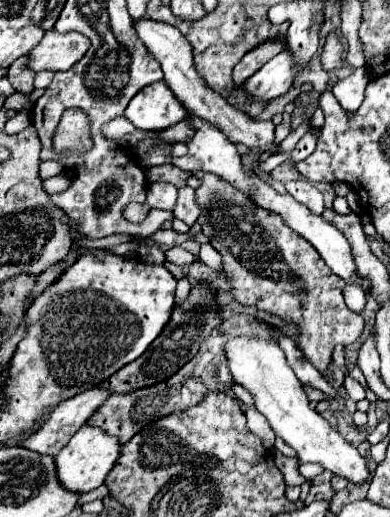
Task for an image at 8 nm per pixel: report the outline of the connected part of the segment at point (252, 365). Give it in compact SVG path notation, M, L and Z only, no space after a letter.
M235 336L225 344L223 350L235 382L251 392L255 408L267 418L273 432L283 438L285 444L297 450L301 464L317 462L325 470L331 470L335 476L343 476L347 482L357 486L363 486L371 478L369 462L359 454L359 450L351 446L335 428L329 426L321 414L309 406L303 384L287 364L285 352L275 340Z

